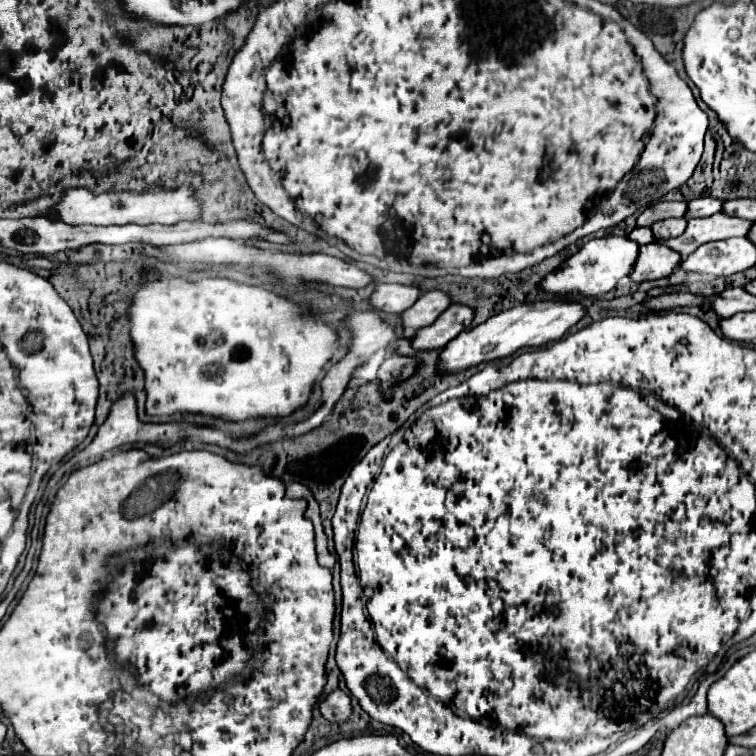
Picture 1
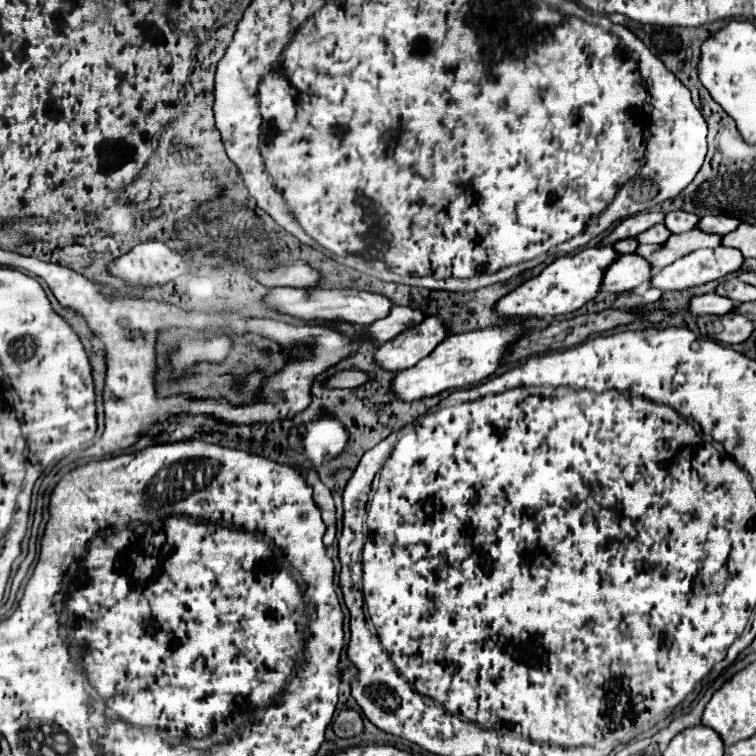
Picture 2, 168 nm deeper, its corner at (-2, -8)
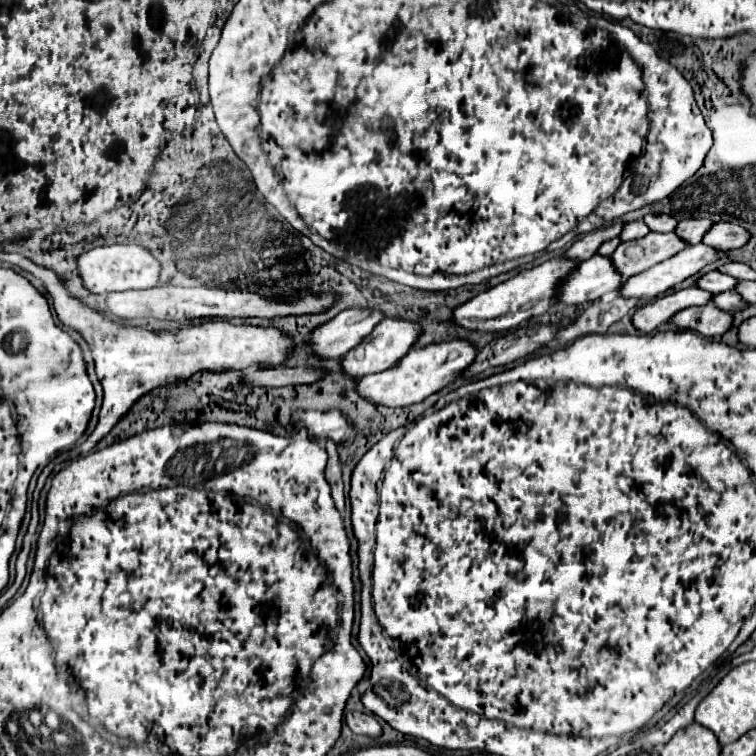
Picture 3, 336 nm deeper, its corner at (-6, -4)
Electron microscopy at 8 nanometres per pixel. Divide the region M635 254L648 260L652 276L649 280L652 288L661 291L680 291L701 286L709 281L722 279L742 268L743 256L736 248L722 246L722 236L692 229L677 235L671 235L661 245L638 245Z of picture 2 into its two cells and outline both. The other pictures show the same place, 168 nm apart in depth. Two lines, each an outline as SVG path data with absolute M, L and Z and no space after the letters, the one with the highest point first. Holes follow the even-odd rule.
M692 229L669 236L666 243L661 245L638 245L634 253L648 260L652 273L657 273L694 250L713 249L720 245L722 245L722 236Z
M720 245L713 249L694 250L673 264L652 273L652 288L680 291L722 279L742 268L743 256L736 248Z

